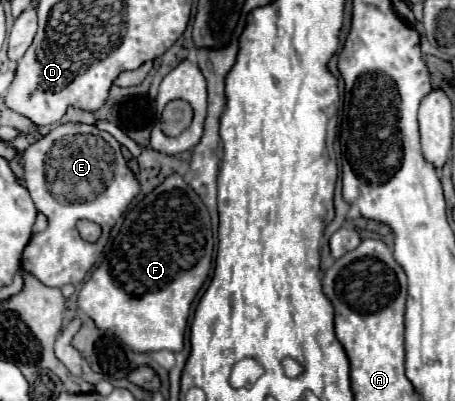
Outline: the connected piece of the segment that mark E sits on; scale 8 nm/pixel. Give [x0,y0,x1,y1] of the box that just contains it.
[21,122,139,288]

